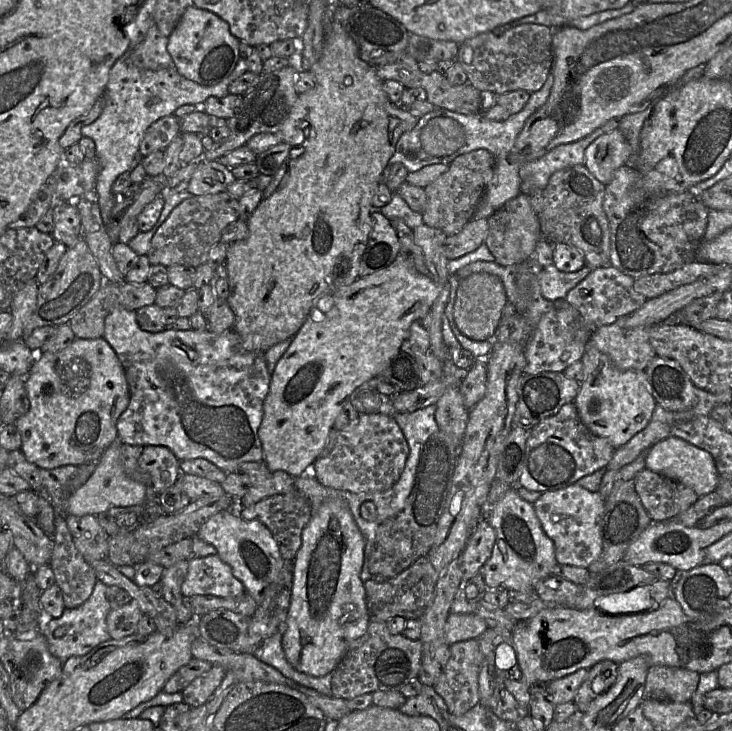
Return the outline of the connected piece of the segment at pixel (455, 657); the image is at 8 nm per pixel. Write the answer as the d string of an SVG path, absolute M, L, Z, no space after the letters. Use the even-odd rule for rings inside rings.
M477 639L459 641L450 646L450 656L432 686L441 696L450 714L464 715L479 703L479 673L483 654Z

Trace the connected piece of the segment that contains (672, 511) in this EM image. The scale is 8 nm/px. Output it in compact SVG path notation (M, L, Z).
M648 468L636 475L635 489L653 521L674 519L699 499L692 488Z

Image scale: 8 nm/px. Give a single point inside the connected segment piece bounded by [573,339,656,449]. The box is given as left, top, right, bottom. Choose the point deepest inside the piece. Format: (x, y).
(615, 404)

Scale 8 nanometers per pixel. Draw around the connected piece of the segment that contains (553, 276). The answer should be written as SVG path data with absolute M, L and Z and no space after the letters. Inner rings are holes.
M555 264L538 268L538 282L542 296L552 302L563 300L567 293L581 282L592 269L585 265L576 272L562 272Z

